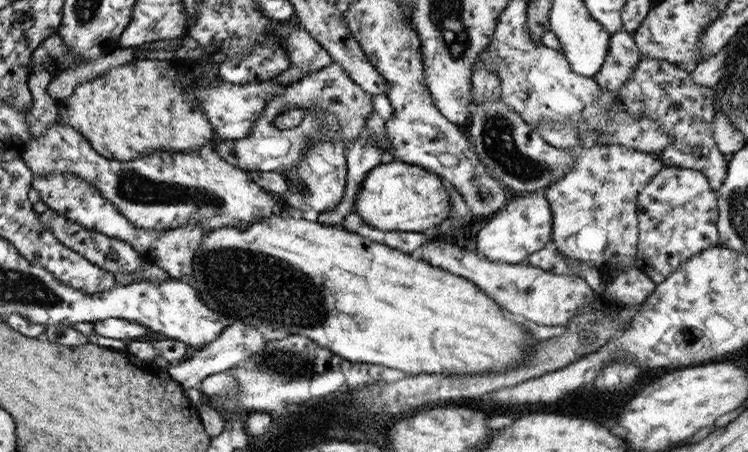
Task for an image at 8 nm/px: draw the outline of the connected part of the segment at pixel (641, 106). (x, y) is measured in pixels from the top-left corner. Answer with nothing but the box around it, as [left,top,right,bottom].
[619,54,728,193]

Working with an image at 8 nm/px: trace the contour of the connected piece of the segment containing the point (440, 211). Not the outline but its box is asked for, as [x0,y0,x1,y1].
[354,161,451,234]

